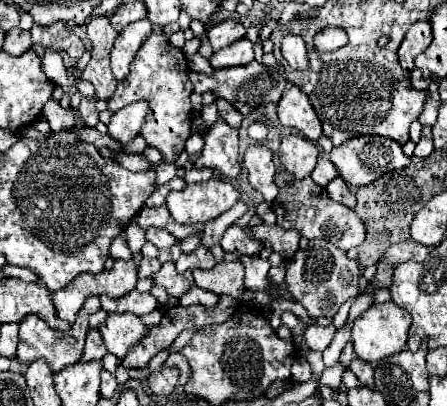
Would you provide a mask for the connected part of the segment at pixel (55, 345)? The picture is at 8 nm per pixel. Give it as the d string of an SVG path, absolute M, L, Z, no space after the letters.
M88 297L84 301L80 313L76 315L76 321L74 321L70 331L56 331L56 329L48 327L46 321L42 321L38 315L26 315L20 321L20 343L18 343L18 353L16 353L18 359L26 365L36 361L36 359L46 359L52 371L58 371L58 369L64 369L66 365L78 363L78 359L84 351L84 339L88 333L88 317L100 309L102 309L100 297Z

